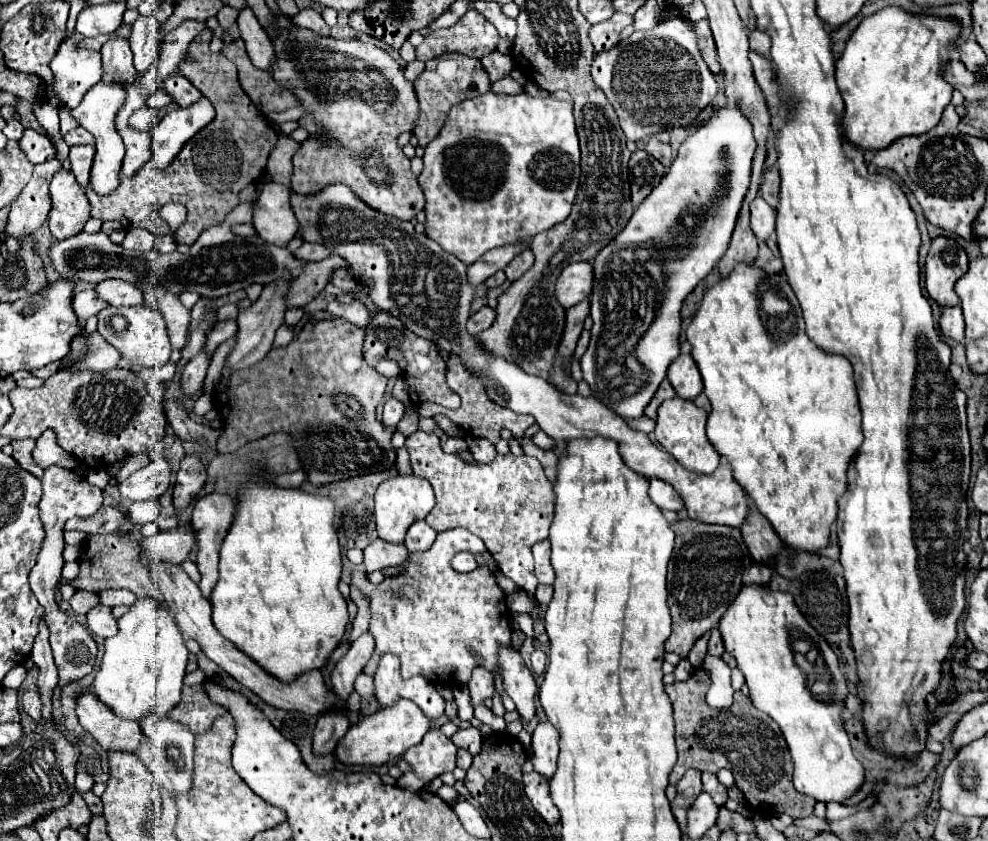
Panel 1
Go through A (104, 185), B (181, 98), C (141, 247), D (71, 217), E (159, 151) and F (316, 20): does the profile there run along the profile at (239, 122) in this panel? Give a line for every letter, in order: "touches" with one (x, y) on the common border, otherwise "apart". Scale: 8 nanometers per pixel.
A: touches (109, 192)
B: touches (191, 83)
C: touches (143, 228)
D: touches (88, 202)
E: touches (191, 138)
F: apart

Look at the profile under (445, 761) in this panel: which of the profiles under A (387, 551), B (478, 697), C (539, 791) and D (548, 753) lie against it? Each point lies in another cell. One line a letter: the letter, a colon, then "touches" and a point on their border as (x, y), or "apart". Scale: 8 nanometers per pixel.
A: apart
B: apart
C: apart
D: apart

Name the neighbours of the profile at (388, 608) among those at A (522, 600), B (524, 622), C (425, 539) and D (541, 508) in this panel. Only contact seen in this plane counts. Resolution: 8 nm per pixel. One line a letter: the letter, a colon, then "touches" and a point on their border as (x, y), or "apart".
A: touches (506, 605)
B: touches (510, 622)
C: touches (424, 549)
D: touches (469, 532)

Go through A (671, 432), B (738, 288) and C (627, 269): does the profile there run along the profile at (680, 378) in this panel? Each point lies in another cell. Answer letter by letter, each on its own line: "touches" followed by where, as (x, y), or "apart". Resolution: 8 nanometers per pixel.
A: touches (684, 398)
B: touches (698, 370)
C: touches (669, 364)

